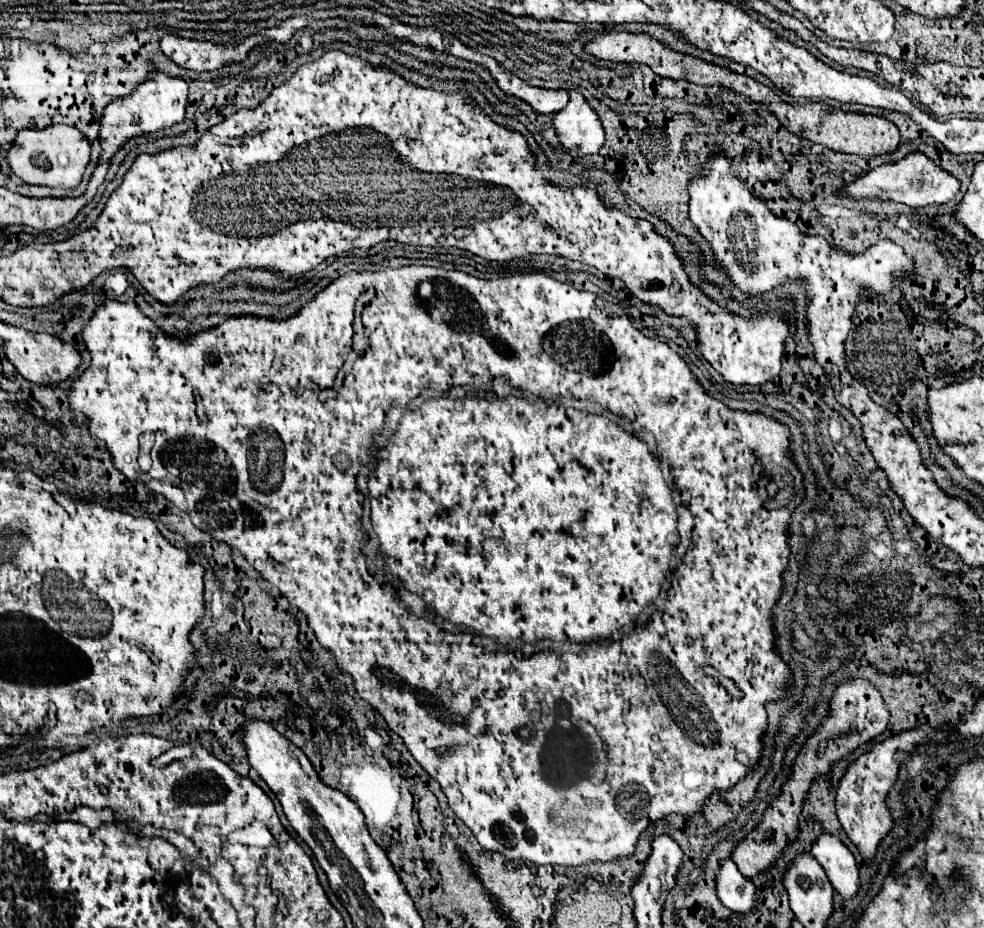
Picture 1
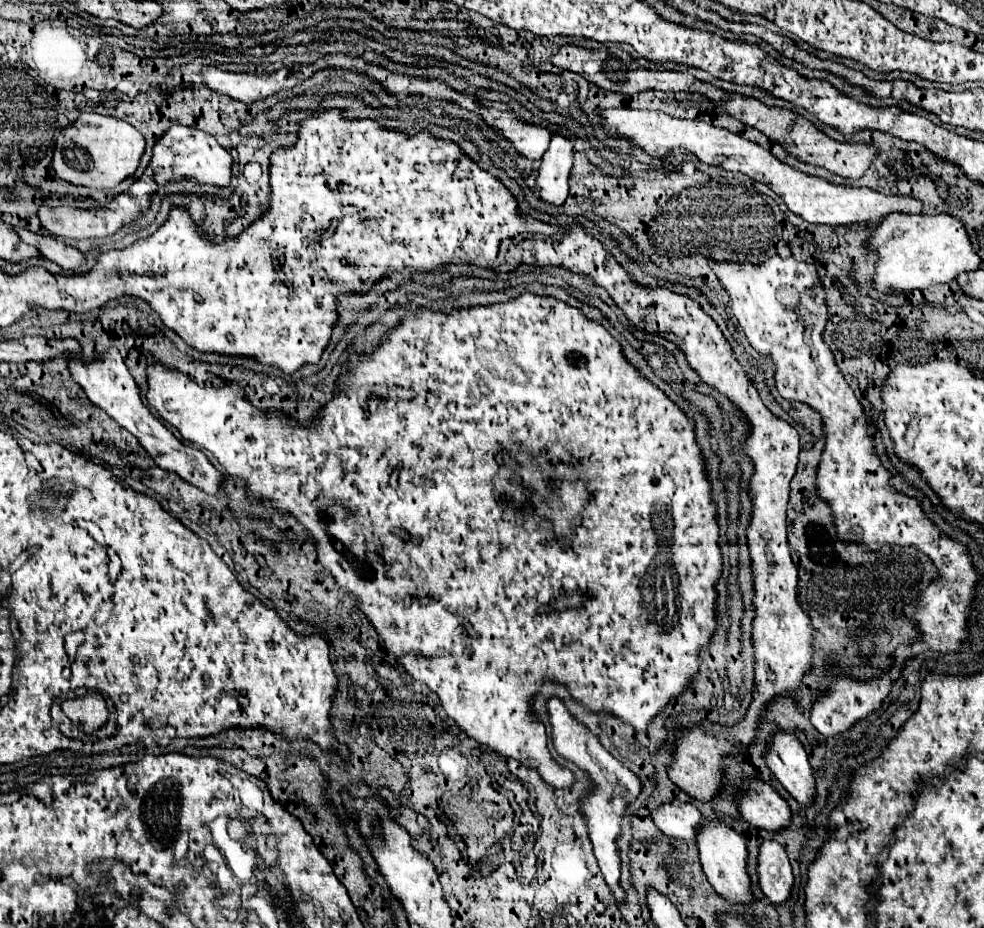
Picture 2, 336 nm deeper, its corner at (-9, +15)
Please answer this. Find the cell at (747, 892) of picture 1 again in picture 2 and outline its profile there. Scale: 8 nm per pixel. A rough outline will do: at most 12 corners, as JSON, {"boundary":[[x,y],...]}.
{"boundary":[[673,801],[653,813],[669,837],[695,841],[703,815]]}

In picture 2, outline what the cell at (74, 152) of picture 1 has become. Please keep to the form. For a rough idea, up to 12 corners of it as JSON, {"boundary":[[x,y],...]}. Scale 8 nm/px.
{"boundary":[[81,113],[61,131],[51,167],[89,189],[135,173],[143,135]]}

